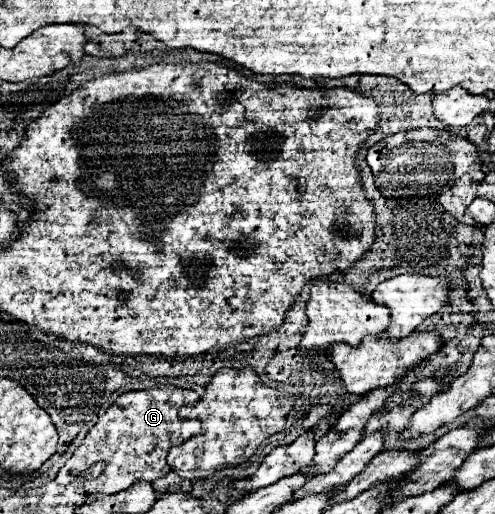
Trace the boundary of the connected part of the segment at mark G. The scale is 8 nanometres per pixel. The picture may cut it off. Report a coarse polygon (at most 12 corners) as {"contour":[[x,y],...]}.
{"contour":[[120,394],[58,478],[104,462],[84,494],[122,492],[170,472],[168,450],[200,432],[180,420],[198,394]]}

